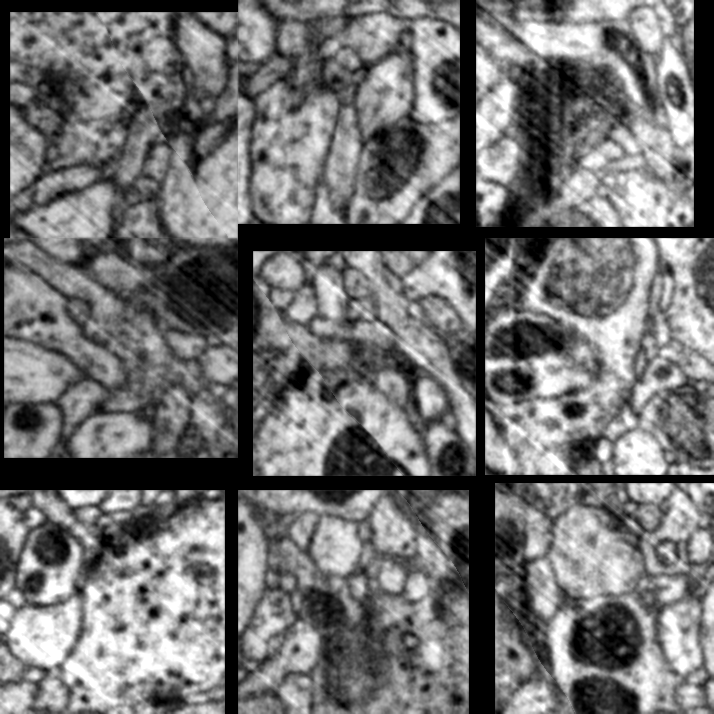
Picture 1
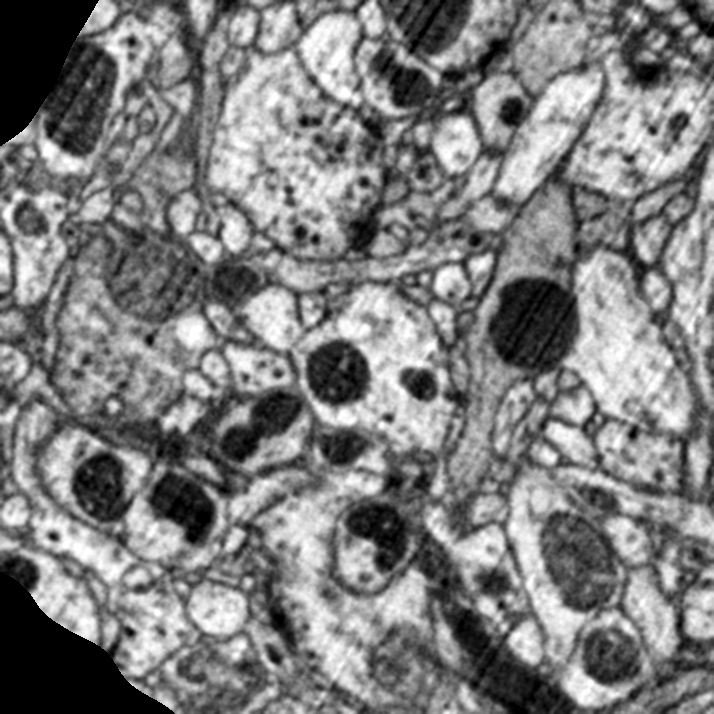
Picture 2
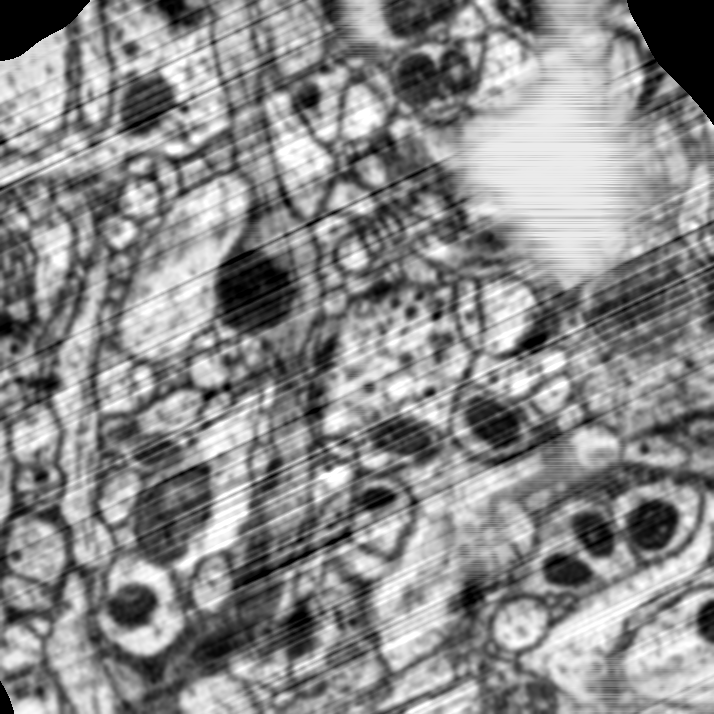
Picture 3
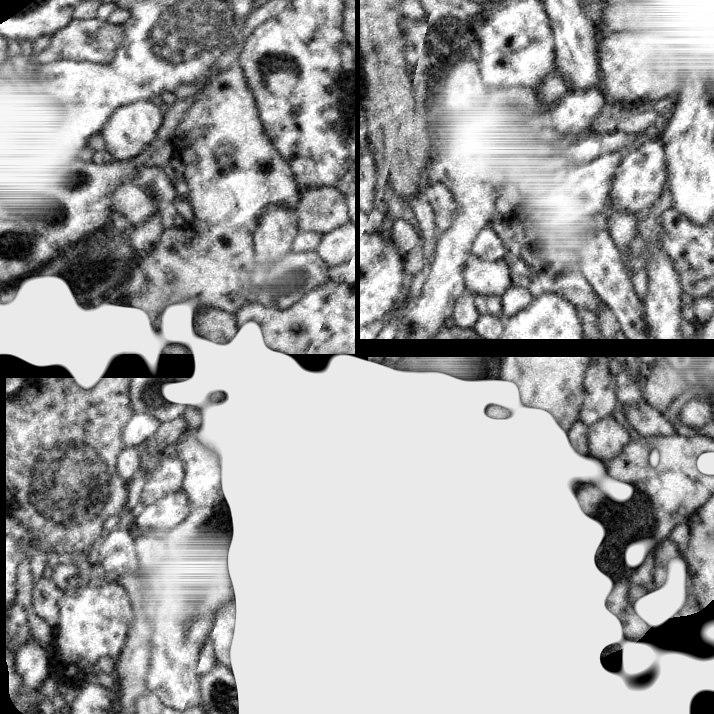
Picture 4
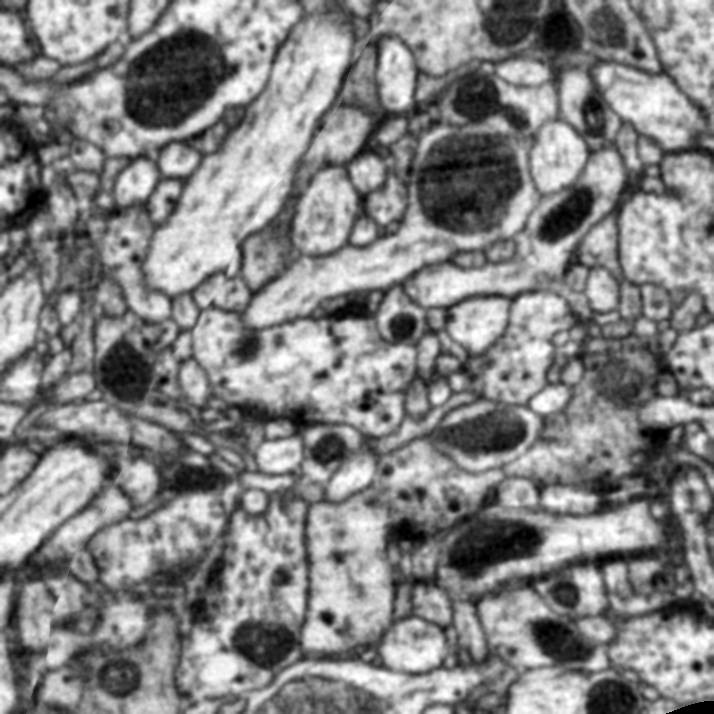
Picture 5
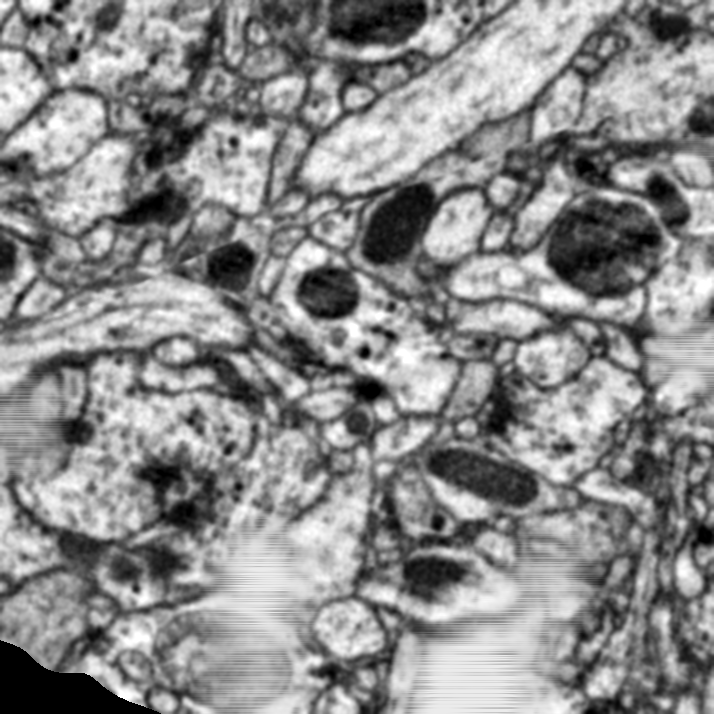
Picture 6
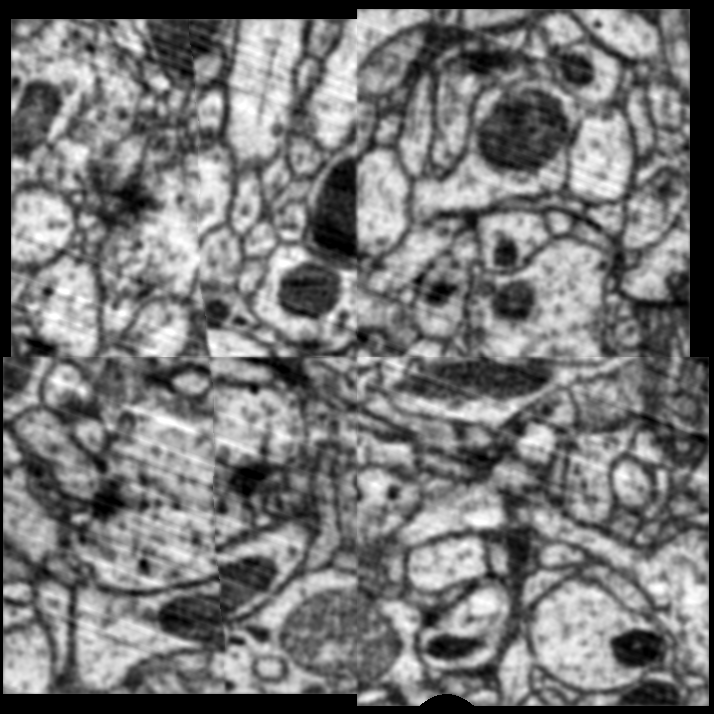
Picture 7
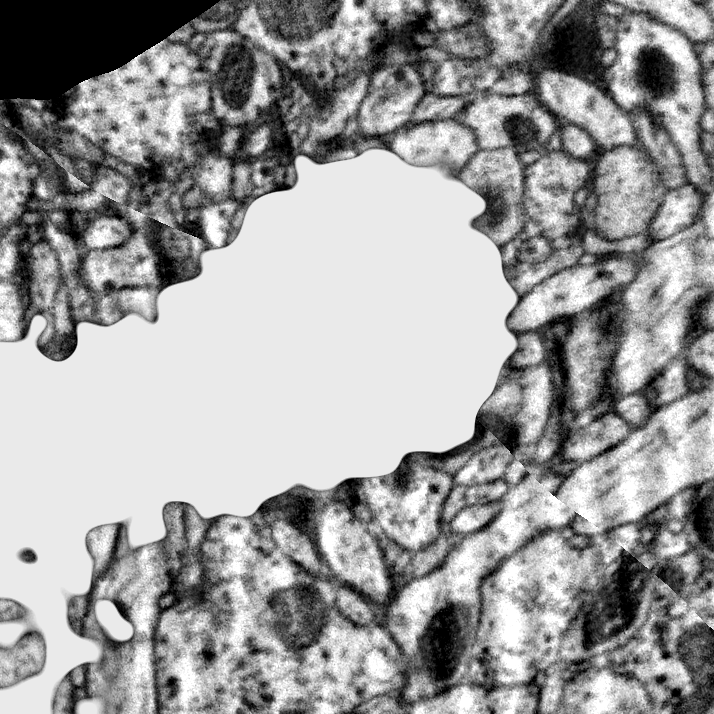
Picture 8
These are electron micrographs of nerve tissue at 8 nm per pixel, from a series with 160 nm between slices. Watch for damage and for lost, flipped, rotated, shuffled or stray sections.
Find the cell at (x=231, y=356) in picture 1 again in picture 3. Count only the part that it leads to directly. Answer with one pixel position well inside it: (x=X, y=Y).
(x=353, y=256)

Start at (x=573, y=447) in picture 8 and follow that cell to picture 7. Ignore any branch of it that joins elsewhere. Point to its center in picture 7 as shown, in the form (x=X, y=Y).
(x=306, y=158)

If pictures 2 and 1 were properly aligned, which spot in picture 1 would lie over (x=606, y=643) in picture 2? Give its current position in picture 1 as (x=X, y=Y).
(x=441, y=96)

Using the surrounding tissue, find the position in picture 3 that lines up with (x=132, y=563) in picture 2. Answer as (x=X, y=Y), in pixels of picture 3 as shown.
(x=616, y=597)

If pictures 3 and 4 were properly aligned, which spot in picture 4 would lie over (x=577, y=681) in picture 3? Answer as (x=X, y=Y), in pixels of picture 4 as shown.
(x=57, y=76)

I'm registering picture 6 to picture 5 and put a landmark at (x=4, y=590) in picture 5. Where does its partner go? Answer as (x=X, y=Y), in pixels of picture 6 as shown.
(x=28, y=391)

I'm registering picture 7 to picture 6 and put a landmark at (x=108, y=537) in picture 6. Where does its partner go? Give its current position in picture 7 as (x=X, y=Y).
(x=200, y=596)

